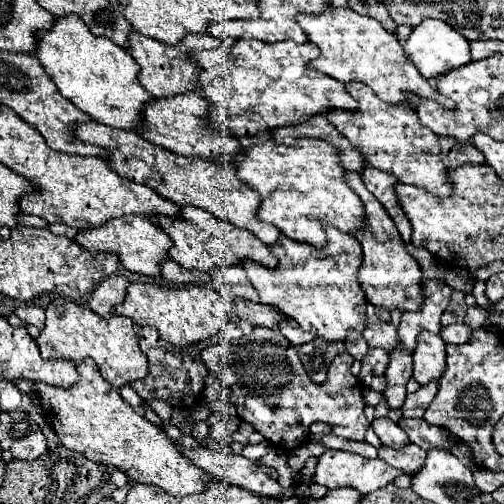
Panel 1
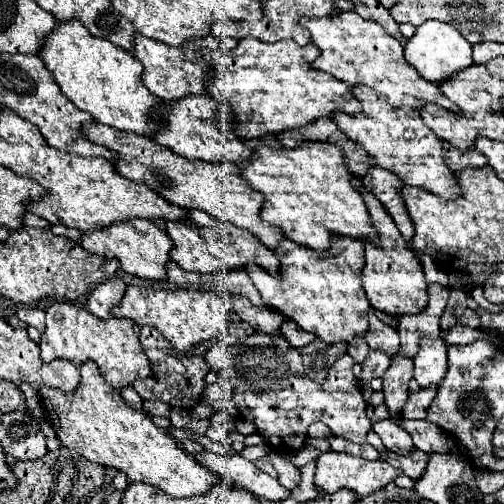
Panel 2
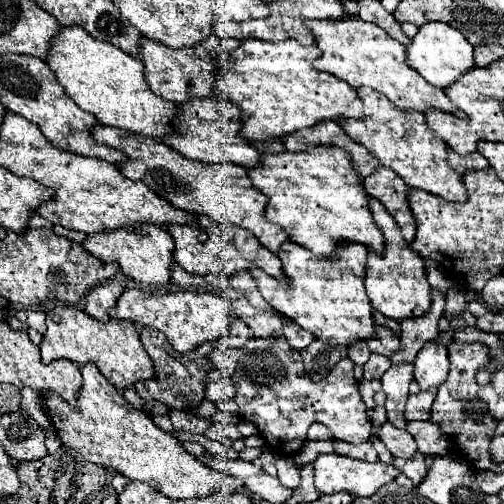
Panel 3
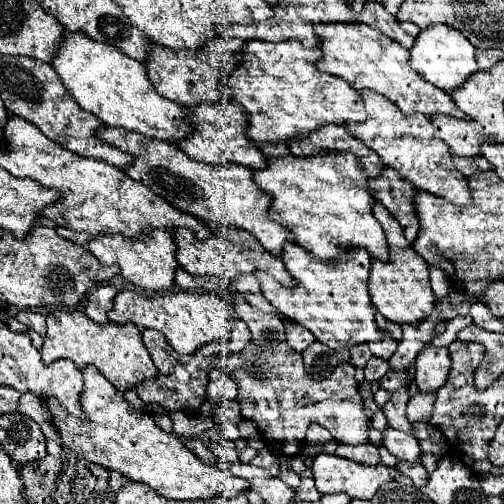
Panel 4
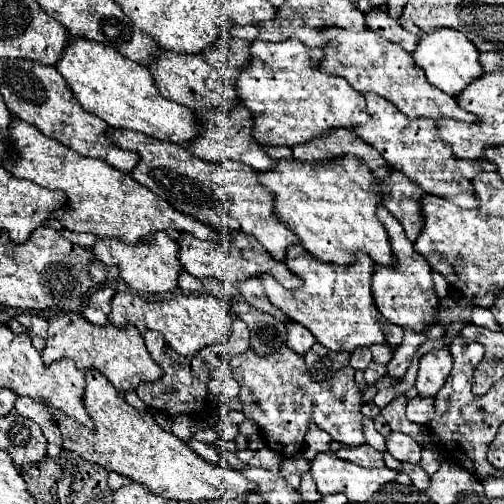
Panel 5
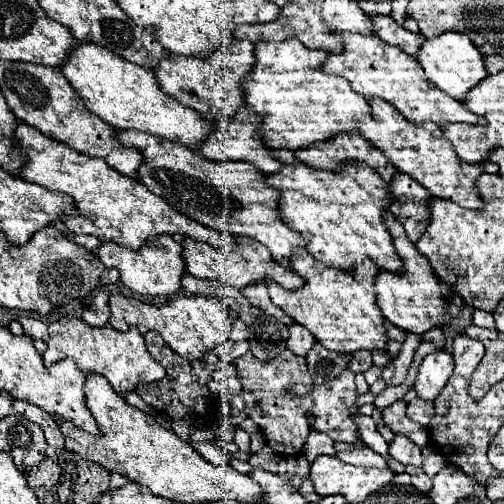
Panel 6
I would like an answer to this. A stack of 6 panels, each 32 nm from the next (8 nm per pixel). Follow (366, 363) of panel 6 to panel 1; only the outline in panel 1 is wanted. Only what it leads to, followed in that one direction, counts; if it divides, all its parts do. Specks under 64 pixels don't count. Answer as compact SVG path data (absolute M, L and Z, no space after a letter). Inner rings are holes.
M350 332L348 340L346 340L346 352L354 358L354 360L362 360L368 352L368 344L364 340L364 336L360 332Z

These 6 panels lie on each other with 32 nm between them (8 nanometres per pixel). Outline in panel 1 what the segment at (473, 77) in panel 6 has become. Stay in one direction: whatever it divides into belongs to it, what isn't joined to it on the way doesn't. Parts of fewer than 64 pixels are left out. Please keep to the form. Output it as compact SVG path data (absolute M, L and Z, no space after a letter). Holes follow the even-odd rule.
M424 20L422 24L418 24L414 28L414 32L410 34L410 38L406 40L404 52L408 54L408 60L418 68L418 72L428 80L438 78L444 72L448 72L452 68L460 68L472 60L470 42L464 40L464 36L460 36L460 32L456 32L452 26L444 24L442 20Z

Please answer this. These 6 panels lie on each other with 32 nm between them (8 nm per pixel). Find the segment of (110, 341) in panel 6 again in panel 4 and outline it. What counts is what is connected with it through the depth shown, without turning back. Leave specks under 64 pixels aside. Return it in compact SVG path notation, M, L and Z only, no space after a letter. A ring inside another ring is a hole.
M56 310L46 318L48 322L48 334L44 338L44 346L40 350L42 362L48 366L54 360L68 358L72 360L80 370L86 366L96 366L120 392L136 388L144 380L152 380L158 376L158 368L154 366L140 330L134 324L94 324L90 318L86 318L78 310Z

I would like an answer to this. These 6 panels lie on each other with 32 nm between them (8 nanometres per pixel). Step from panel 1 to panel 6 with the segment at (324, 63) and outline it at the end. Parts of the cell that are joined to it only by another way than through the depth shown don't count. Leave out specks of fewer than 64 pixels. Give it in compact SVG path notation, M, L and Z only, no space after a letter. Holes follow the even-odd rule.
M342 32L342 38L344 38L344 52L328 54L328 62L324 64L324 70L334 76L344 76L352 84L352 88L362 96L386 100L408 122L414 124L420 122L434 122L440 126L448 122L484 124L484 118L480 120L480 116L470 112L464 104L442 92L434 84L428 84L420 64L406 52L400 52L400 48L392 48L390 44L384 44L378 36Z

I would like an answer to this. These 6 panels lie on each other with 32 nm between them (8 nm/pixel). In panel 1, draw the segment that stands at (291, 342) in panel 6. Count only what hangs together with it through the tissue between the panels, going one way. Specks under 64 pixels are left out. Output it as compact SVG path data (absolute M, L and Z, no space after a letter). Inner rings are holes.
M284 318L282 322L280 322L280 330L282 330L282 334L286 336L286 340L290 342L290 344L294 344L294 346L302 346L302 344L306 344L306 342L312 342L316 336L312 336L312 332L304 332L298 324L296 324L296 320L292 320L292 318Z

